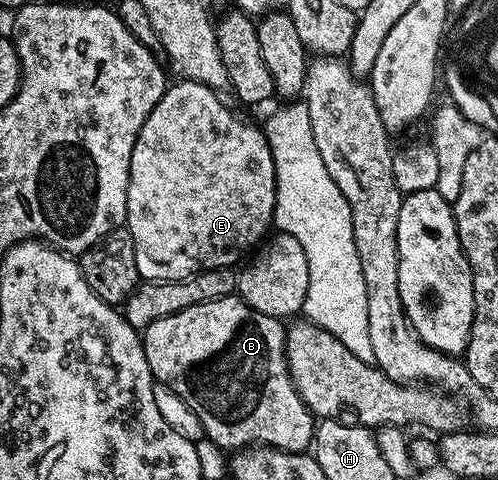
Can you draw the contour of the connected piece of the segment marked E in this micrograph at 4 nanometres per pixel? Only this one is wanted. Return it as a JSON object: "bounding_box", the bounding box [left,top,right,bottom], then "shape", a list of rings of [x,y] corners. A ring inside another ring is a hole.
{"bounding_box":[126,80,276,281],"shape":[[[177,80],[177,85],[169,84],[165,88],[162,99],[150,111],[146,123],[142,123],[142,131],[138,131],[138,139],[134,143],[134,151],[130,155],[130,171],[128,172],[128,194],[126,195],[126,228],[134,239],[134,263],[138,263],[141,278],[146,281],[181,281],[201,273],[207,269],[227,269],[235,266],[235,261],[247,249],[255,250],[265,240],[264,232],[274,225],[276,216],[276,168],[264,130],[259,124],[247,125],[239,121],[224,106],[224,101],[217,90],[206,87],[197,81]]]}

